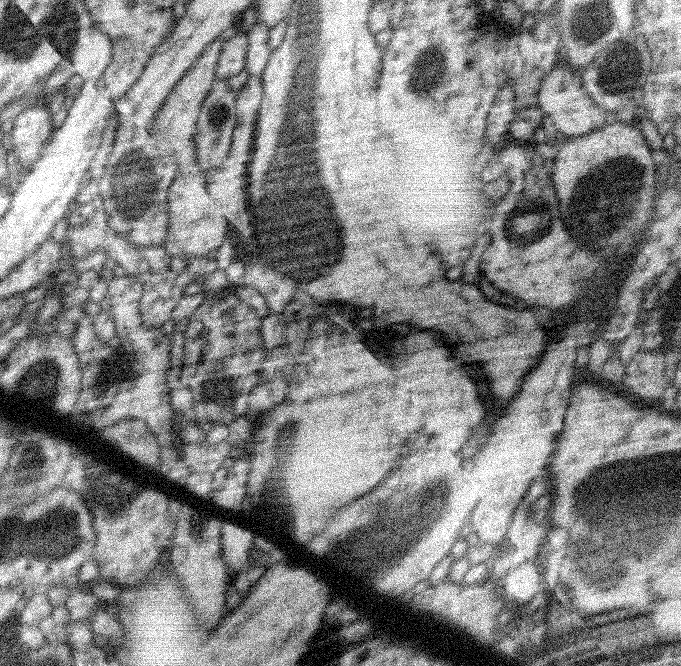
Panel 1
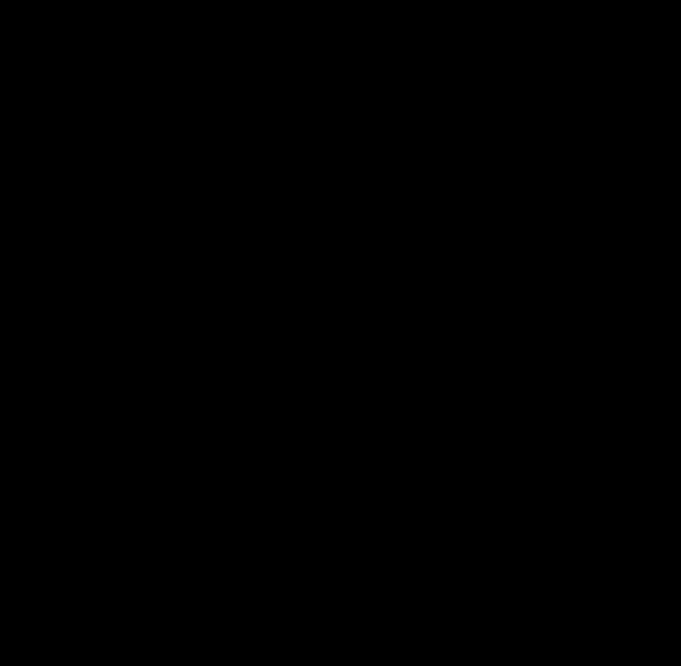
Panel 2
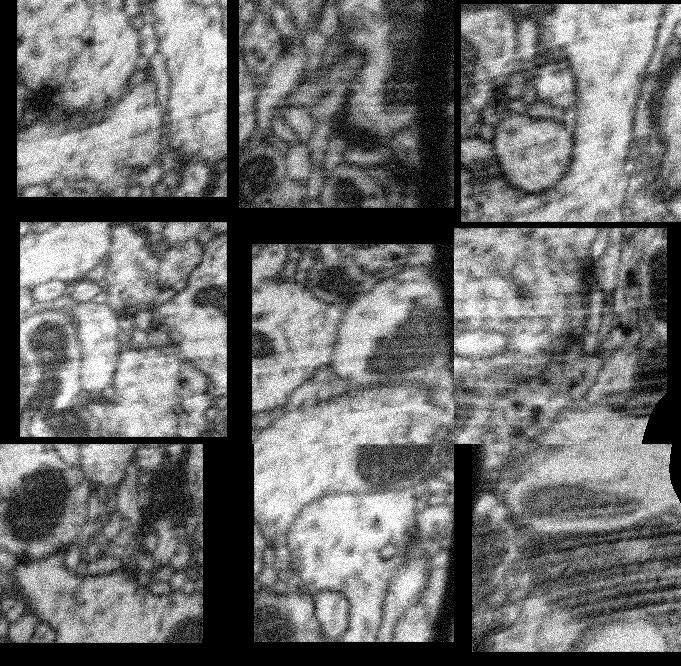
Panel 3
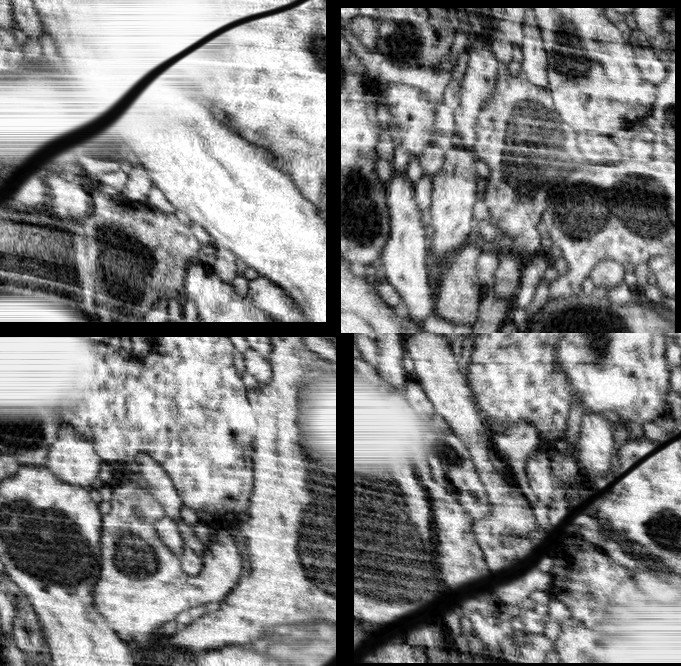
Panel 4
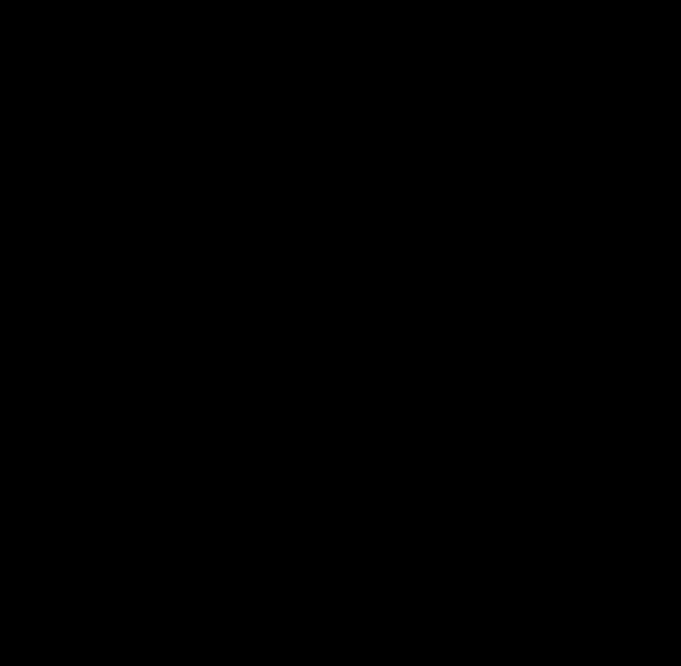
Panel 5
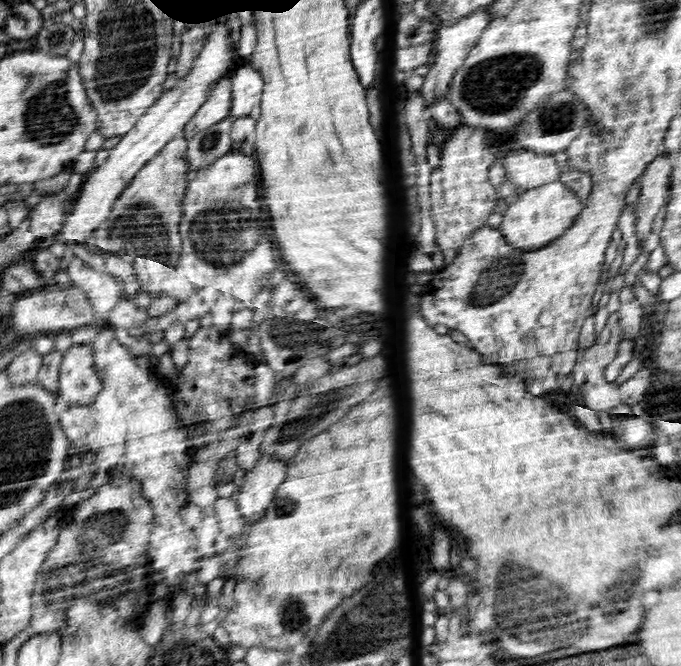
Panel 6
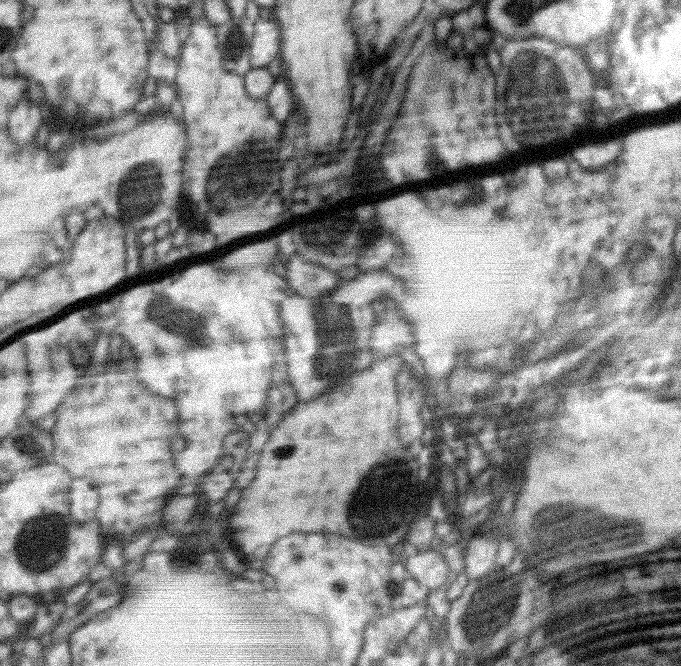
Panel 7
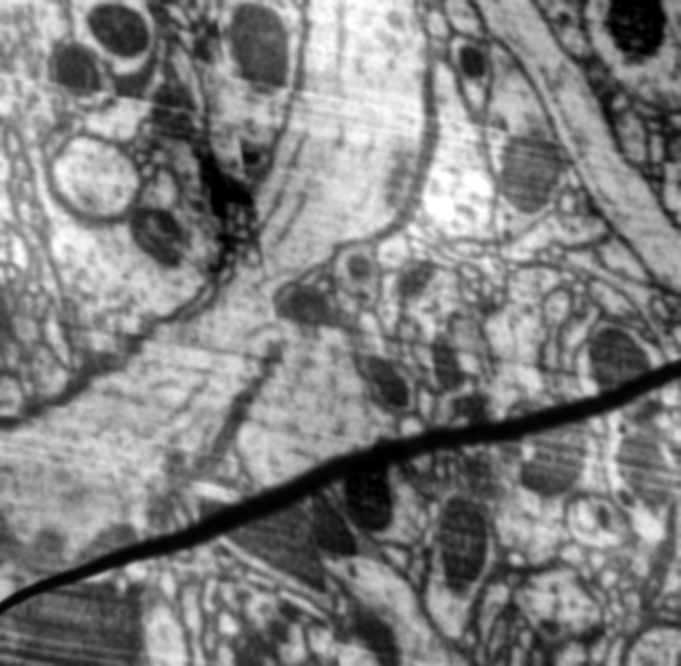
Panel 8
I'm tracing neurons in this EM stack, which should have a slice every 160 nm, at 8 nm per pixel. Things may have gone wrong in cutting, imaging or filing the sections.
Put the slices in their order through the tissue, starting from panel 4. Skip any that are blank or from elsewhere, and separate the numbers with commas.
4, 1, 8, 6, 7, 3

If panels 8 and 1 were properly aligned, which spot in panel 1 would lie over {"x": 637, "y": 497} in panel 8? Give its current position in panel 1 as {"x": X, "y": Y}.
{"x": 28, "y": 505}

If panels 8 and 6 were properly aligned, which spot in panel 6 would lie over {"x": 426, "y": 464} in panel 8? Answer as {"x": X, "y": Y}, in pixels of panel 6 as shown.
{"x": 224, "y": 581}

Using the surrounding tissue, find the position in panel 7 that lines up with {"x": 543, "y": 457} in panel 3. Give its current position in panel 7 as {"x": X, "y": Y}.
{"x": 558, "y": 484}

